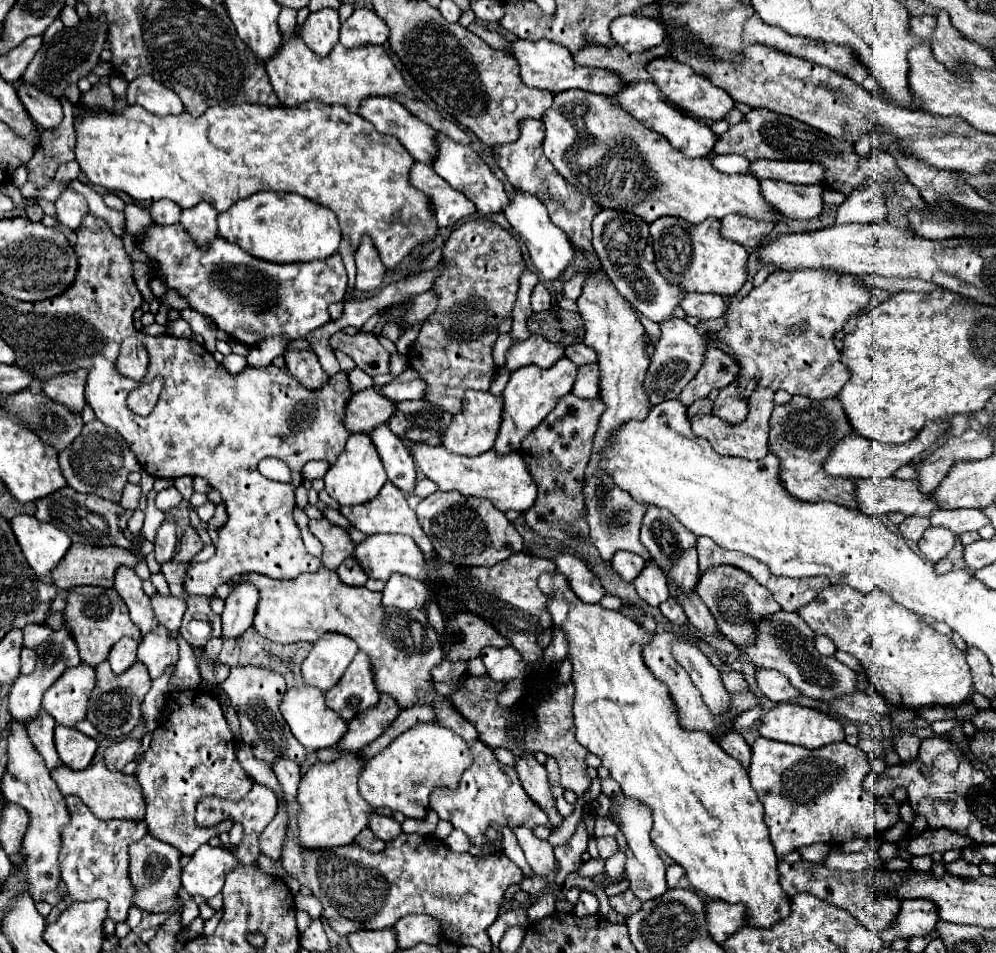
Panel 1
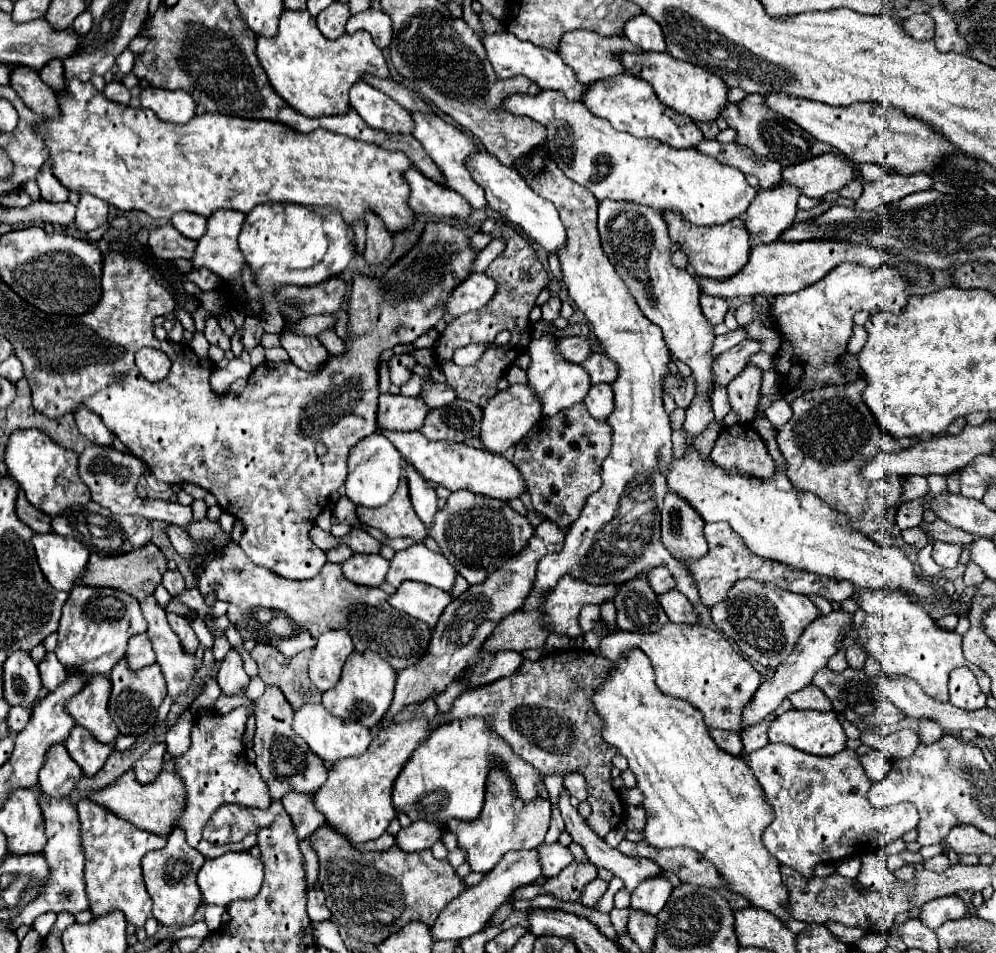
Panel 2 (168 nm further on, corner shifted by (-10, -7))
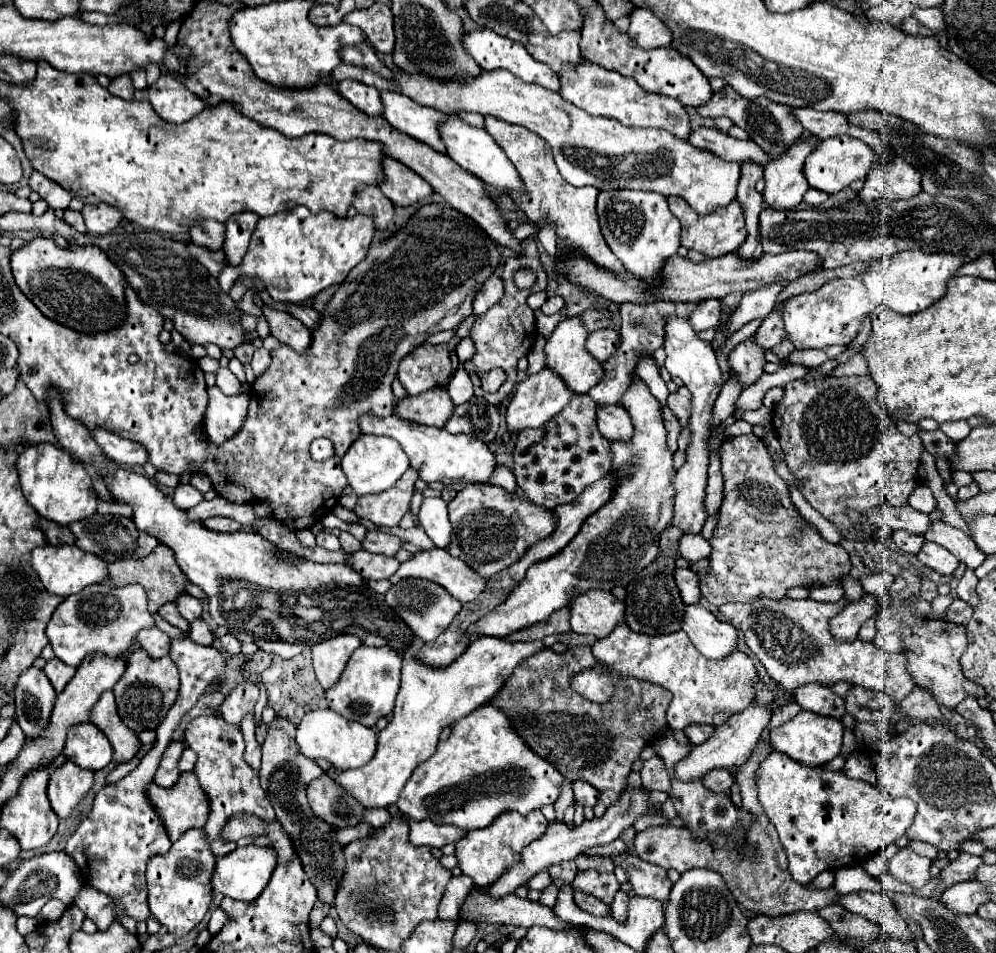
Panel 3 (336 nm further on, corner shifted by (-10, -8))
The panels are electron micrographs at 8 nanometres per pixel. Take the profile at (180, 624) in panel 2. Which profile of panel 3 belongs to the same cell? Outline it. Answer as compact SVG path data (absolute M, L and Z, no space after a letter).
M164 603L164 605L158 609L158 615L160 615L162 619L166 619L168 623L172 623L174 627L178 627L180 631L188 631L188 629L190 629L188 621L182 621L182 615L178 613L176 603Z

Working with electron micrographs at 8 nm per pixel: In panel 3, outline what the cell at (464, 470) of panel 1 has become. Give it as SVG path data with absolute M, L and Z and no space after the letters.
M364 413L360 419L360 431L362 433L372 433L372 435L386 435L396 439L404 453L410 459L410 465L418 471L418 477L424 479L426 483L432 481L442 481L446 487L458 481L468 481L468 483L488 483L492 469L496 465L494 455L490 453L488 445L468 437L468 435L452 435L448 433L444 427L428 427L428 425L420 425L408 419L398 417L396 413L388 415L388 417L376 417L370 413Z

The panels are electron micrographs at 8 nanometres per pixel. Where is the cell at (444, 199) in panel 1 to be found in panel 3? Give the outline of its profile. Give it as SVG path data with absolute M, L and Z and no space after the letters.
M382 157L382 179L378 181L378 187L394 205L400 207L420 203L432 195L432 187L418 177L418 173L390 157Z

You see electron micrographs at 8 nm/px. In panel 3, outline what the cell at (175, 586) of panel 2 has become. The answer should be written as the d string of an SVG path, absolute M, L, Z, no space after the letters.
M182 595L182 597L176 601L176 605L178 605L180 615L182 615L188 623L192 623L192 621L196 621L196 619L202 617L202 603L200 603L196 597L192 597L192 595Z

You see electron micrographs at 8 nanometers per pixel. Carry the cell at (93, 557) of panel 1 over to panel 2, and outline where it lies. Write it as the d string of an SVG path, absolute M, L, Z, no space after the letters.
M146 544L140 550L130 550L126 554L116 554L116 556L90 554L88 566L82 572L80 580L86 586L94 586L94 588L118 588L118 590L122 590L122 592L126 592L126 594L130 594L130 596L134 596L138 600L144 600L160 584L164 570L166 570L164 554L154 544Z

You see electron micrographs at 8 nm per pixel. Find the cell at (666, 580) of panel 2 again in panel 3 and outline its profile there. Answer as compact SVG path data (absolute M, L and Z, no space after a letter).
M678 569L676 581L678 581L678 589L680 589L682 599L686 601L686 605L700 603L700 599L702 599L700 577L694 571L690 571L690 569Z

